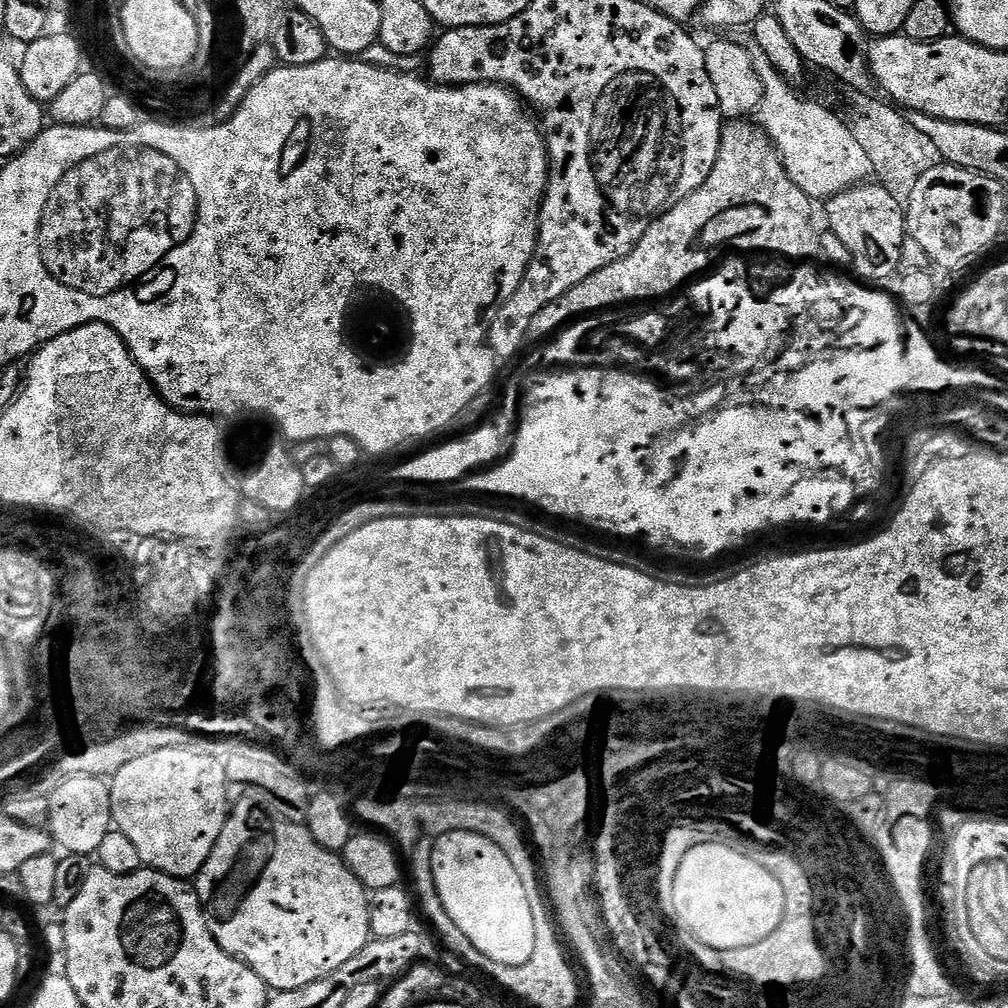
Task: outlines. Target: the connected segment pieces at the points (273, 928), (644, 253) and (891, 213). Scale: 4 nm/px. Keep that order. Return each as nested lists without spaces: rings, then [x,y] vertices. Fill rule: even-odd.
[[[240,804],[237,808],[235,805],[229,811],[228,821],[224,823],[222,834],[218,838],[210,858],[206,858],[202,870],[196,873],[194,877],[194,887],[200,899],[200,904],[204,908],[204,917],[208,923],[210,934],[214,934],[218,946],[222,946],[222,950],[226,954],[230,954],[241,960],[246,966],[250,966],[250,970],[254,970],[254,974],[258,974],[258,978],[262,978],[262,982],[267,984],[269,989],[276,992],[289,992],[290,990],[298,990],[302,986],[310,986],[322,978],[334,974],[346,962],[350,962],[350,958],[354,958],[354,954],[358,954],[368,945],[372,936],[370,910],[368,909],[370,896],[364,885],[358,882],[355,874],[344,865],[343,859],[329,848],[323,848],[312,837],[312,833],[308,831],[304,824],[295,824],[292,820],[277,818],[271,811],[265,810],[263,807],[260,808],[251,812],[246,805]]]
[[[751,119],[728,120],[724,126],[722,142],[718,150],[718,162],[714,162],[714,170],[710,170],[710,178],[698,190],[694,190],[682,202],[671,205],[660,213],[652,225],[642,234],[642,238],[618,262],[590,274],[578,286],[574,286],[566,294],[559,296],[554,302],[542,306],[538,314],[534,314],[534,322],[530,322],[528,340],[544,342],[557,330],[563,329],[569,322],[577,318],[587,317],[600,304],[612,304],[612,300],[624,300],[624,296],[667,297],[668,292],[676,292],[682,282],[686,282],[688,272],[696,272],[700,268],[702,258],[711,250],[723,244],[749,244],[752,248],[780,248],[780,252],[812,252],[820,244],[820,232],[812,225],[813,201],[786,174],[784,164],[776,153],[767,132],[759,123]]]
[[[861,182],[828,197],[823,205],[828,215],[827,231],[838,236],[850,250],[851,267],[864,282],[888,280],[899,273],[903,244],[906,237],[906,208],[879,182]]]

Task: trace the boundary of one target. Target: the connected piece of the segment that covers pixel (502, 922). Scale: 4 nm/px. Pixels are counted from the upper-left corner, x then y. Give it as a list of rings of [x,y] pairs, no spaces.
[[[446,833],[435,841],[432,873],[446,914],[486,958],[510,967],[530,963],[535,956],[534,915],[525,887],[504,849],[481,833]]]

